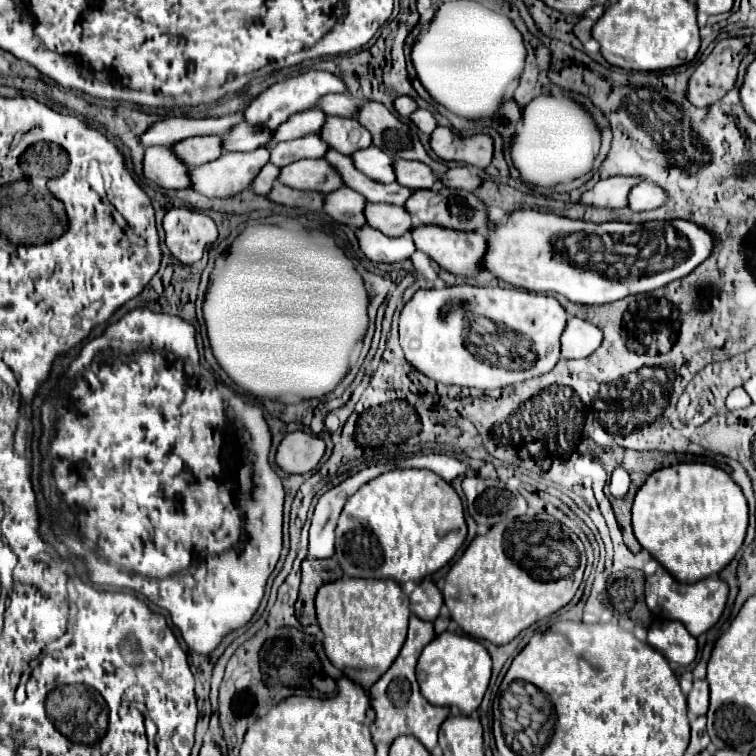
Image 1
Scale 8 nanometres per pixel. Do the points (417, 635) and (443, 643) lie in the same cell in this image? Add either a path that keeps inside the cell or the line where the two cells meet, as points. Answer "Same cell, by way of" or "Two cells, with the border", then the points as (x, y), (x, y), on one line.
Two cells, with the border (437, 635), (422, 650), (415, 669), (415, 675), (422, 696), (430, 704), (449, 707)

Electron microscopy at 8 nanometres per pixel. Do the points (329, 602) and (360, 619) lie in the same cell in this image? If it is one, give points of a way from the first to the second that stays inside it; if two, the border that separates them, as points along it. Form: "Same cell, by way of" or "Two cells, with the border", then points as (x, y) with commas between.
Same cell, by way of (340, 617)

